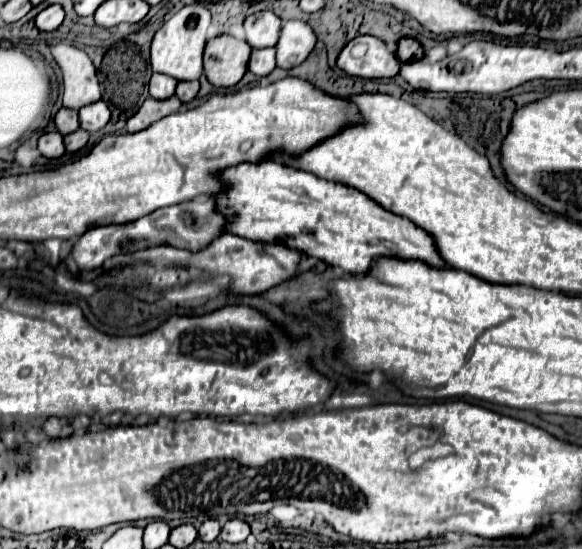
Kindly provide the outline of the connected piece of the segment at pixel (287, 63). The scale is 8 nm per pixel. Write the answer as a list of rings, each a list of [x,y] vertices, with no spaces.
[[[300,20],[284,22],[282,34],[278,40],[278,68],[290,70],[294,66],[300,66],[314,50],[316,46],[316,34],[314,30]]]

